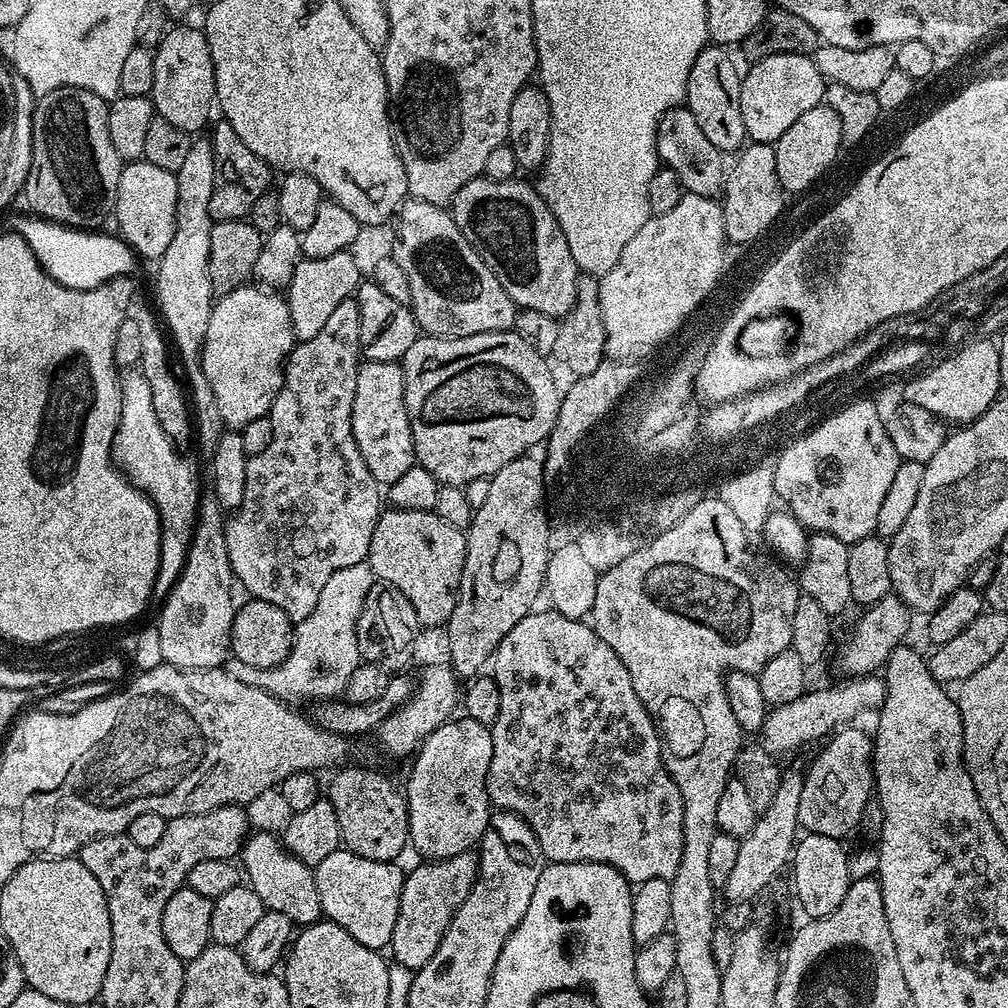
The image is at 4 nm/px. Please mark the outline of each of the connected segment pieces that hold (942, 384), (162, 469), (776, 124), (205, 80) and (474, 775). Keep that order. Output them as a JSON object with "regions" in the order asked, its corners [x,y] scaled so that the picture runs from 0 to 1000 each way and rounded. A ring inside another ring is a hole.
{"regions":[[[[968,337],[957,340],[951,347],[945,348],[944,353],[938,357],[933,357],[922,369],[917,369],[914,373],[909,373],[897,385],[896,396],[907,403],[915,403],[915,407],[923,407],[927,412],[933,414],[938,419],[945,422],[955,423],[963,421],[971,415],[979,405],[993,392],[994,382],[992,380],[992,368],[990,367],[990,344],[980,337]]],[[[128,364],[119,373],[119,390],[121,407],[111,436],[111,454],[127,479],[143,489],[159,511],[159,564],[151,582],[150,594],[162,597],[175,580],[190,537],[194,507],[198,505],[200,491],[198,468],[194,465],[193,458],[186,456],[184,449],[172,441],[165,428],[161,427],[161,422],[153,411],[148,376],[140,364]]],[[[768,54],[764,58],[756,58],[745,64],[741,72],[737,72],[735,85],[735,111],[739,122],[739,133],[743,140],[752,143],[766,143],[776,132],[793,117],[800,109],[808,109],[817,98],[819,80],[814,71],[810,68],[807,57],[792,54]]],[[[171,28],[153,48],[153,85],[149,96],[154,114],[165,117],[165,121],[177,125],[177,129],[194,133],[197,127],[207,126],[206,118],[212,115],[214,103],[214,82],[212,81],[212,62],[208,58],[205,35],[194,28]]],[[[445,712],[419,735],[405,766],[405,831],[426,854],[469,844],[489,807],[484,793],[488,723],[478,716],[452,713]]]]}

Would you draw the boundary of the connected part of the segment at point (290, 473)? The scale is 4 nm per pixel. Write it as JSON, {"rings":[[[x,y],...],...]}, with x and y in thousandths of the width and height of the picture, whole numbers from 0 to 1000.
{"rings":[[[352,297],[340,298],[335,300],[335,304],[328,310],[323,323],[319,323],[319,327],[315,327],[315,331],[312,331],[312,335],[299,337],[291,344],[282,363],[282,378],[270,400],[268,412],[272,423],[272,435],[268,435],[268,442],[264,442],[264,446],[260,446],[260,450],[246,454],[244,486],[240,490],[240,498],[225,513],[222,521],[224,546],[228,550],[231,572],[237,578],[238,575],[242,578],[247,592],[263,595],[276,601],[276,605],[280,605],[280,609],[284,609],[287,616],[290,617],[303,615],[308,609],[308,605],[312,605],[312,601],[315,601],[315,589],[319,589],[319,581],[323,581],[327,569],[348,560],[359,560],[364,557],[367,534],[371,534],[371,522],[379,507],[378,481],[373,479],[371,470],[367,470],[367,466],[363,466],[363,458],[359,458],[359,450],[355,446],[355,438],[351,438],[351,427],[349,426],[351,383],[355,383],[355,367],[359,360],[357,336],[355,335],[355,323],[358,319],[355,316],[355,304]]]}

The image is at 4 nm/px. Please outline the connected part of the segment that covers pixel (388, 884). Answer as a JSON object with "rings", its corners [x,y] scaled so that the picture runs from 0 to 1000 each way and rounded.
{"rings":[[[344,843],[329,845],[312,861],[318,906],[339,919],[347,931],[355,931],[359,938],[384,941],[389,935],[391,915],[395,915],[395,899],[403,868],[397,859],[384,853],[359,851]]]}

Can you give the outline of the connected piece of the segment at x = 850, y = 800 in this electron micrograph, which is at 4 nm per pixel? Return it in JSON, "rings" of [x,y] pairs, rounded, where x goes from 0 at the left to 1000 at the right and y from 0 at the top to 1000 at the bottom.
{"rings":[[[841,720],[830,725],[815,741],[815,746],[809,752],[804,762],[799,765],[796,782],[796,796],[793,802],[793,818],[801,825],[816,827],[828,833],[838,832],[847,820],[851,821],[856,814],[858,801],[864,797],[868,768],[865,765],[866,733],[861,731],[849,720]]]}

